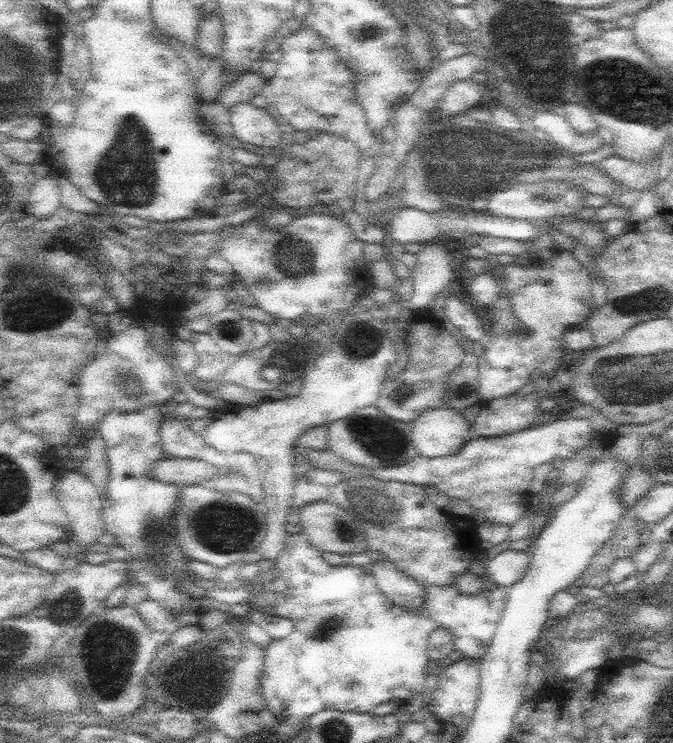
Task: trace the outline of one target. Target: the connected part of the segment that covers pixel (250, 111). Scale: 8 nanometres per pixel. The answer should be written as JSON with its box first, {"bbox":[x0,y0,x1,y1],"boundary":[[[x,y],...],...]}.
{"bbox":[229,100,281,148],"boundary":[[[249,100],[233,104],[229,108],[229,124],[233,136],[243,144],[255,144],[261,148],[279,148],[281,126],[265,112],[265,108],[255,108]]]}

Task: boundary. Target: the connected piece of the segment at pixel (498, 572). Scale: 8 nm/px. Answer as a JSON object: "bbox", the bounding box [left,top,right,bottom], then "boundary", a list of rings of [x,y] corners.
{"bbox":[485,550,531,586],"boundary":[[[503,550],[497,552],[493,558],[485,562],[485,568],[489,572],[489,578],[493,580],[493,586],[513,586],[517,584],[527,568],[529,568],[531,554],[529,550],[525,552],[513,552],[513,550]]]}

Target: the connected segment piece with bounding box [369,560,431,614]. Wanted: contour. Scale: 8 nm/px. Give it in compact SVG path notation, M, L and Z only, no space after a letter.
M389 560L375 562L369 566L369 570L373 572L373 578L377 580L377 586L381 588L381 594L393 606L401 606L413 614L419 614L425 610L425 602L431 590L427 590L423 584L403 574L393 562Z

